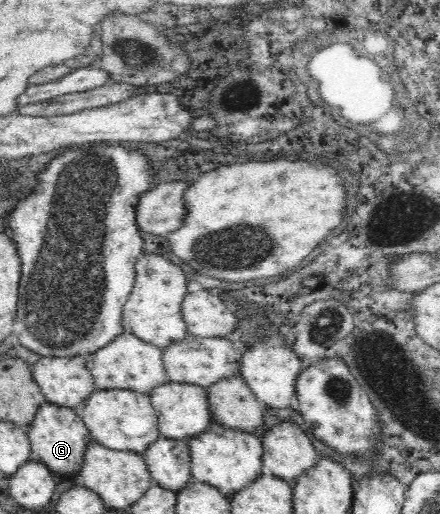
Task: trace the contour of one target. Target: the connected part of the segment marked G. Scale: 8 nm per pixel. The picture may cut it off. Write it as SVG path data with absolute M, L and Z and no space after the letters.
M50 402L41 404L35 420L29 426L28 437L32 446L31 461L42 462L60 480L67 476L69 484L77 482L78 472L83 466L85 452L91 442L90 432L79 410L63 408Z

